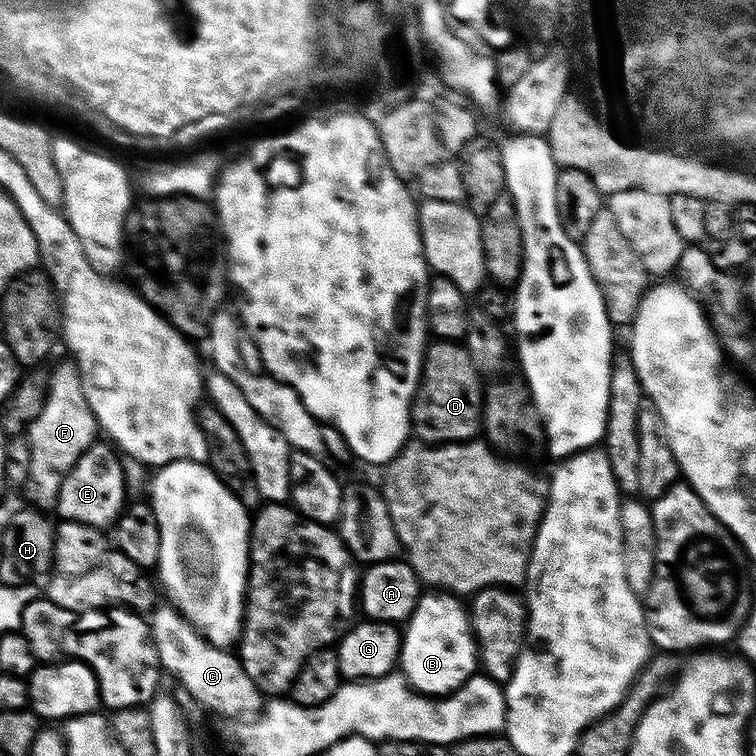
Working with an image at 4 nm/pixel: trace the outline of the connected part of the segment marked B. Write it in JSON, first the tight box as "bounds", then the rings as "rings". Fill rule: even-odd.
{"bounds":[398,590,478,697],"rings":[[[428,590],[406,621],[398,664],[413,689],[431,697],[443,697],[462,687],[478,672],[478,647],[469,609],[460,608],[461,597],[443,590]]]}

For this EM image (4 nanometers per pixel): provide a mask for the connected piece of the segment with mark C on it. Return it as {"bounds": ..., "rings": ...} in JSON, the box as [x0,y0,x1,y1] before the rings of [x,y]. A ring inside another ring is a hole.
{"bounds":[149,605,263,718],"rings":[[[159,605],[151,613],[149,627],[161,667],[174,674],[198,703],[222,718],[252,716],[263,709],[263,695],[240,665],[239,657],[209,643],[174,607]],[[164,628],[176,628],[176,632],[168,632],[168,636],[164,636]]]}

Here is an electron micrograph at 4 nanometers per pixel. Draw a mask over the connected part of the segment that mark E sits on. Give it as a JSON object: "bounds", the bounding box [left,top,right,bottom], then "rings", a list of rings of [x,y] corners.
{"bounds":[54,442,125,530],"rings":[[[97,442],[86,449],[82,458],[68,473],[58,490],[54,511],[60,520],[82,522],[101,530],[107,524],[115,525],[125,511],[124,504],[124,468],[120,465],[121,457],[117,449],[108,442]]]}

